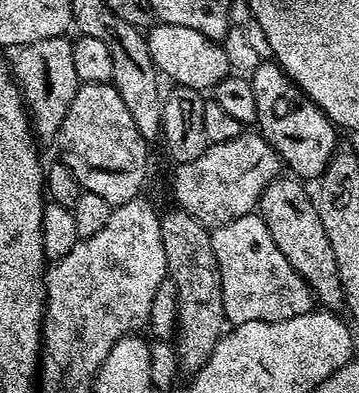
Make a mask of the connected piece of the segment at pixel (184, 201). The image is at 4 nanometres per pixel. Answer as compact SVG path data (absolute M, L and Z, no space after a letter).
M247 130L229 142L210 145L201 158L178 165L171 180L174 203L207 225L208 229L214 230L242 216L252 215L253 210L259 207L263 191L280 179L279 168L281 161L273 146L269 146L264 136Z

